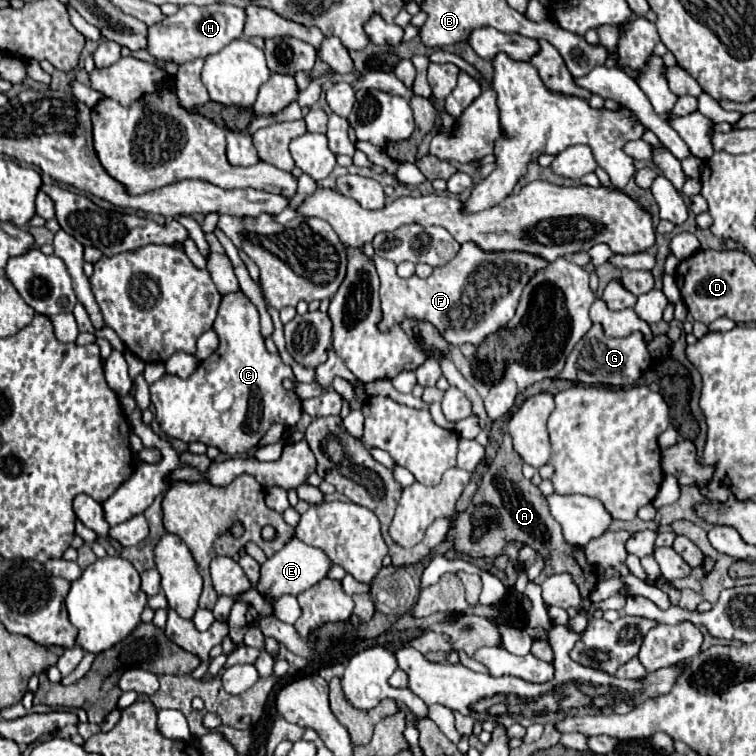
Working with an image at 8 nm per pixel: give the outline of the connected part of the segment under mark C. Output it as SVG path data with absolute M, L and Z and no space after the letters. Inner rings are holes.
M243 290L223 296L217 318L213 322L213 330L219 336L219 348L207 360L203 360L187 380L165 374L163 378L159 378L157 382L149 386L149 392L151 392L151 402L155 406L155 418L161 430L169 438L179 438L183 442L203 442L205 446L217 446L221 452L233 456L233 454L243 454L255 448L259 438L273 424L299 422L303 408L301 408L299 396L293 390L287 390L283 386L283 380L295 378L291 366L287 366L279 354L269 354L265 350L265 342L259 334L259 312L255 304L251 304L251 300L243 294ZM223 392L229 392L233 400L225 410L219 410L215 400Z

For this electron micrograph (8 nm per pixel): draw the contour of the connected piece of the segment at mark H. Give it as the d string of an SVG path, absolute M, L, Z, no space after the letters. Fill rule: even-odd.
M213 4L213 6L183 6L177 14L163 18L161 22L149 26L147 30L147 52L163 62L175 62L177 66L195 60L207 58L209 54L217 54L231 40L241 38L245 22L245 10L229 4Z

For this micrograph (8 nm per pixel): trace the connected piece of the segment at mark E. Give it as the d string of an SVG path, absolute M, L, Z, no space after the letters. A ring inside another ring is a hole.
M293 538L275 556L267 558L267 562L261 564L261 576L257 582L257 590L273 606L283 594L297 596L299 592L303 592L303 590L311 588L313 584L317 584L319 580L323 580L329 568L331 568L331 564L329 564L329 558L325 556L325 552L321 552L319 548L313 548L313 546L307 546L301 540Z

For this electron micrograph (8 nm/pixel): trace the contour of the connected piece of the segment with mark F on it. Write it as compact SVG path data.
M473 242L461 244L459 254L445 266L433 268L429 278L399 278L391 260L375 256L375 268L381 280L381 322L379 330L389 332L393 326L401 326L403 320L431 322L451 346L463 346L471 342L479 346L489 334L505 328L515 316L519 298L527 282L549 262L537 254L525 252L485 252Z

